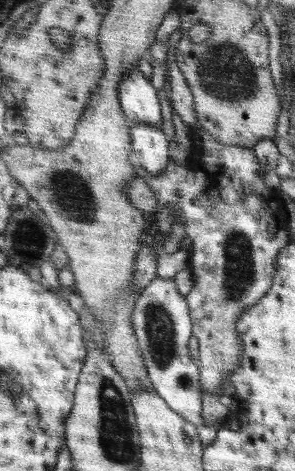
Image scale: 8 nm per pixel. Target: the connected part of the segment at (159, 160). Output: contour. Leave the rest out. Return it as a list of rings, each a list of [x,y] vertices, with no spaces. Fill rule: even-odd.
[[[135,124],[130,129],[130,136],[136,162],[148,174],[163,173],[167,162],[172,160],[164,131],[151,125]]]

